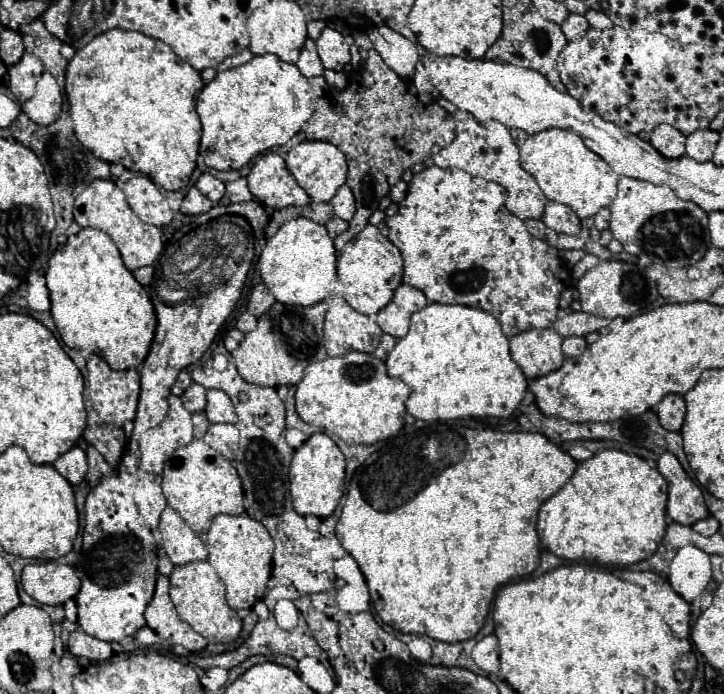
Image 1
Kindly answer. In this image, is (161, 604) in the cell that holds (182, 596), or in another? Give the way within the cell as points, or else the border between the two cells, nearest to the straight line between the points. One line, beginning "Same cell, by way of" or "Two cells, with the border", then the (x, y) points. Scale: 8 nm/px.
Two cells, with the border (169, 577), (169, 582), (171, 582), (169, 594), (181, 620), (190, 624), (195, 632), (199, 632), (201, 636), (208, 638), (210, 643)

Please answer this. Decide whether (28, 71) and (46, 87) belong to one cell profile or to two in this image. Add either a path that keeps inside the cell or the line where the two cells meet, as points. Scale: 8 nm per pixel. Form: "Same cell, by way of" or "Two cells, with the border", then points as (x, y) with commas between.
Two cells, with the border (20, 103), (26, 102), (29, 98), (31, 98), (31, 96), (34, 94), (37, 82), (39, 81), (41, 74), (43, 74), (43, 72), (46, 71)

